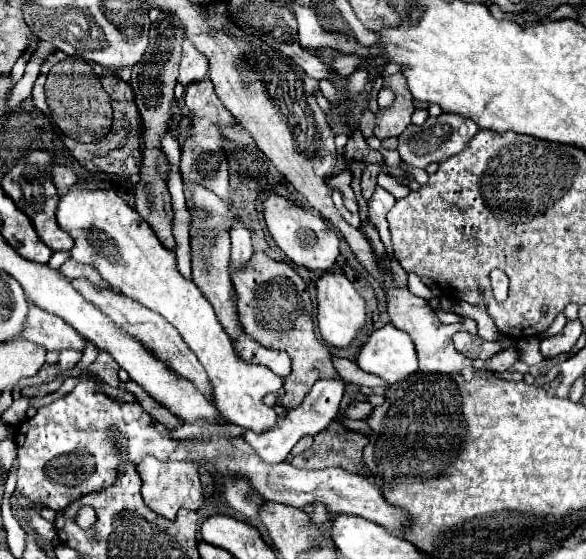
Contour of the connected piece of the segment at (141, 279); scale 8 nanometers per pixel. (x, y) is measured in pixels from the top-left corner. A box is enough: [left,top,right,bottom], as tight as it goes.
[57,187,283,433]

